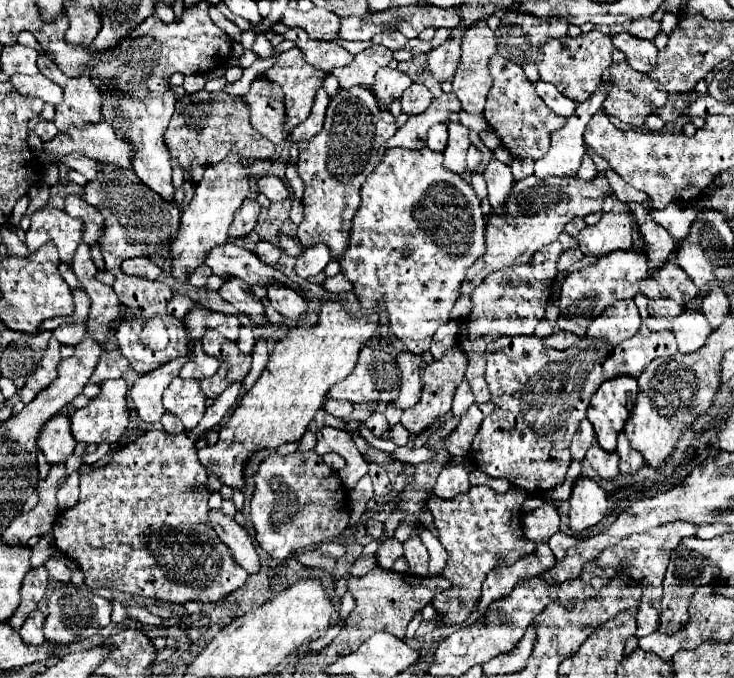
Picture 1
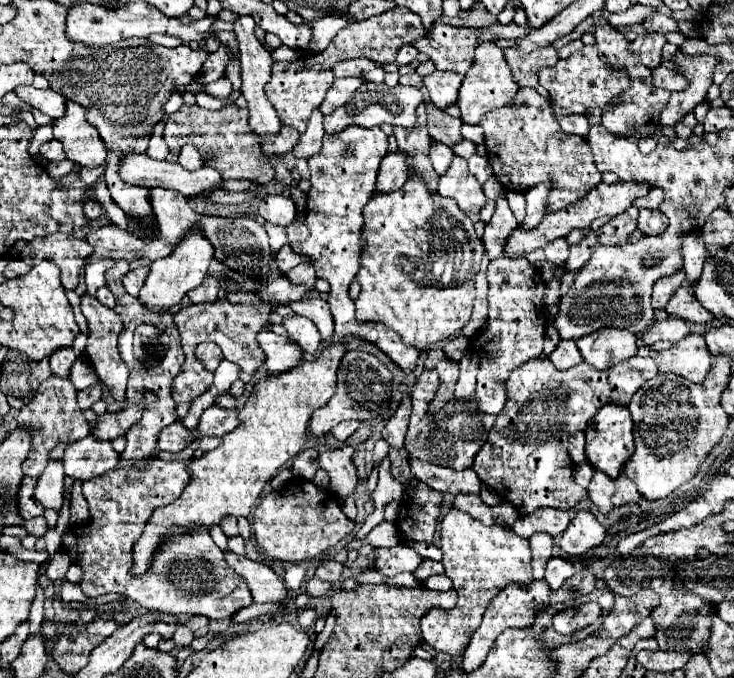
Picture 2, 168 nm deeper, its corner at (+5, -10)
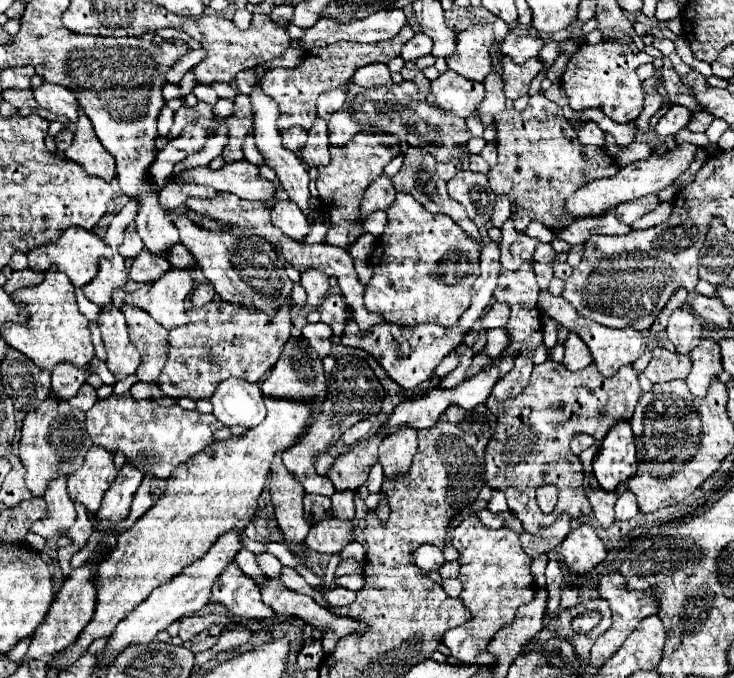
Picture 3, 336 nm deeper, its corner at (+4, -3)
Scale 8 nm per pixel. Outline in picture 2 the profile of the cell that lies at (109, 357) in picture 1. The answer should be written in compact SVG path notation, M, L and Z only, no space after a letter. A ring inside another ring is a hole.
M94 383L92 387L78 391L78 407L80 409L90 409L100 399L102 399L102 385L100 383Z

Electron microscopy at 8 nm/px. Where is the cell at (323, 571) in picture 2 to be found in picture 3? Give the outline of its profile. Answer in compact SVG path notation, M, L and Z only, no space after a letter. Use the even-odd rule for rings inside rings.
M353 574L351 576L341 576L341 578L335 578L335 582L339 582L339 586L349 588L349 590L359 590L365 584L363 576L359 576L359 574L355 574L355 576Z

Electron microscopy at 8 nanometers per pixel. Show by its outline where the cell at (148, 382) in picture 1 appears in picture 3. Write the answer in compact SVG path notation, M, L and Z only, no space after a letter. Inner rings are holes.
M111 394L105 400L97 400L97 404L87 412L87 434L93 444L105 448L111 454L123 454L129 464L135 464L145 476L153 478L169 478L173 468L185 462L189 456L201 452L209 444L215 442L213 434L221 428L221 424L213 418L213 414L201 414L197 410L183 410L181 406L159 406L149 400L141 400L139 404L131 398L131 394L115 396Z

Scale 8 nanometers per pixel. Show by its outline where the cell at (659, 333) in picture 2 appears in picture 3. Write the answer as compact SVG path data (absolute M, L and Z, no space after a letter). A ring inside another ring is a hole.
M679 308L669 318L667 338L675 344L679 352L691 352L691 348L695 348L701 338L701 328L703 320L699 316Z

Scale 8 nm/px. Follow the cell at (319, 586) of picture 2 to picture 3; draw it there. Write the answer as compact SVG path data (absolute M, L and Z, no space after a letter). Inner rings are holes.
M335 588L329 594L325 594L325 598L333 604L333 606L349 606L351 602L355 602L355 592L347 590L347 588Z

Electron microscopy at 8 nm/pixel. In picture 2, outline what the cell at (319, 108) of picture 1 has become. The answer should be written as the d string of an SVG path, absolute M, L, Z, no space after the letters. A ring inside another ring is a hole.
M320 109L312 111L312 117L308 121L308 129L304 135L300 135L300 141L294 145L292 155L294 157L310 157L320 151L322 147L322 137L324 137L324 125L322 125L322 113Z

